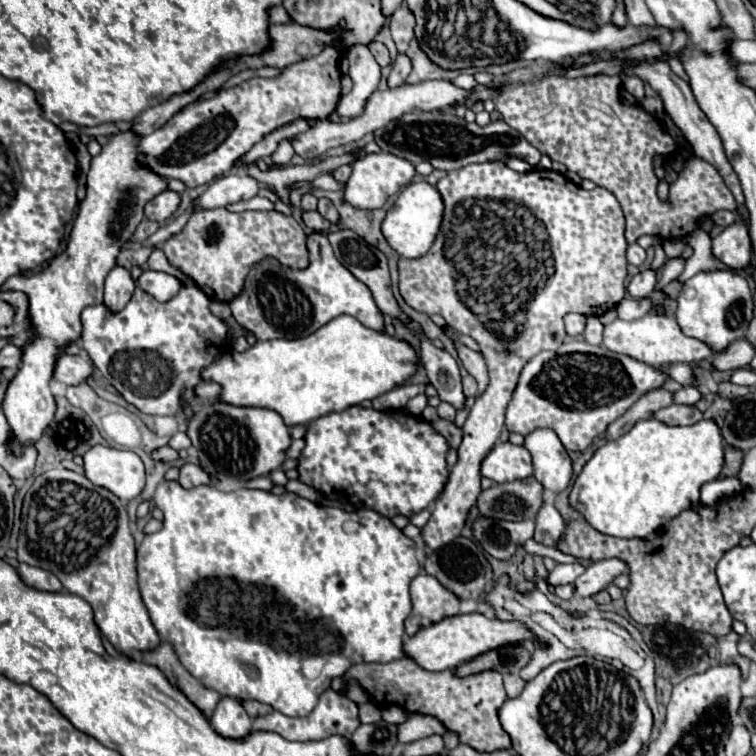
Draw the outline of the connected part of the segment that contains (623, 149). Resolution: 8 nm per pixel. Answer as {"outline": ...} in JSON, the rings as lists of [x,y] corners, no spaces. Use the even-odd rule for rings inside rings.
{"outline":[[[549,74],[543,80],[507,88],[497,98],[495,104],[497,104],[497,110],[503,114],[503,120],[511,128],[519,130],[529,140],[529,144],[533,144],[541,154],[547,154],[551,160],[565,164],[567,170],[577,172],[581,178],[587,178],[597,186],[607,188],[619,200],[625,214],[625,224],[627,224],[625,238],[629,244],[633,244],[643,234],[659,236],[663,240],[685,238],[717,210],[735,212],[737,202],[733,196],[667,196],[667,200],[661,200],[657,196],[659,180],[653,172],[651,158],[653,154],[667,156],[669,150],[675,150],[675,142],[661,128],[661,124],[655,122],[653,116],[647,114],[641,106],[621,104],[619,86],[621,86],[621,76],[617,74],[615,76],[595,74],[595,76],[579,76],[579,78],[563,78],[557,74]]]}

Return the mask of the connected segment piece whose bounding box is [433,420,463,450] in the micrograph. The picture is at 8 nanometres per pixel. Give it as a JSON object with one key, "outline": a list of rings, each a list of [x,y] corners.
{"outline":[[[435,420],[433,426],[437,428],[437,432],[441,432],[449,440],[449,446],[453,450],[459,448],[461,438],[463,438],[463,428],[459,428],[455,422],[449,422],[449,420]]]}

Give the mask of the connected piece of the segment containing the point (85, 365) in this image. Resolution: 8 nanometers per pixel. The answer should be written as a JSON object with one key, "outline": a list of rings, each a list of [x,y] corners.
{"outline":[[[81,354],[81,356],[61,356],[61,360],[57,360],[57,368],[55,368],[55,380],[67,384],[67,386],[79,386],[83,382],[87,382],[87,378],[93,374],[93,364],[91,360]]]}

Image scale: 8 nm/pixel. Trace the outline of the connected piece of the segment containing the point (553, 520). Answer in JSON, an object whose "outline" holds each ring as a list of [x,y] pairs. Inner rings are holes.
{"outline":[[[543,504],[541,512],[535,518],[535,536],[533,540],[543,546],[555,546],[565,536],[567,522],[559,514],[559,510],[553,504]]]}

